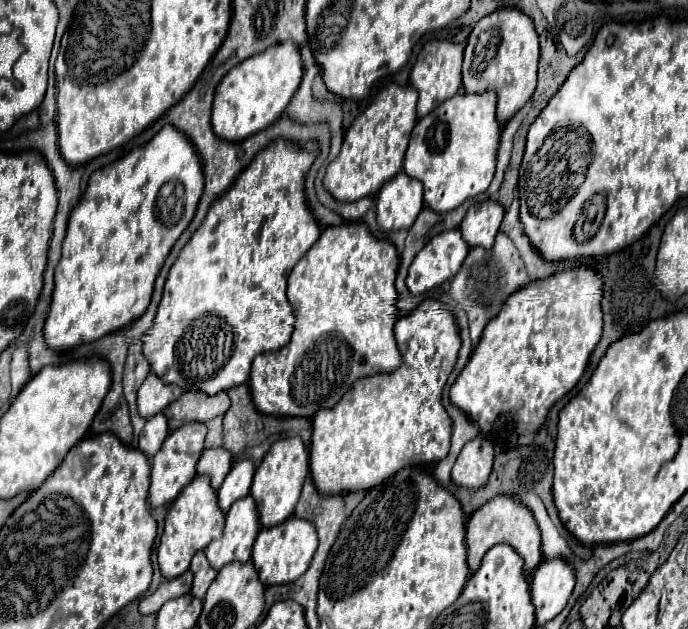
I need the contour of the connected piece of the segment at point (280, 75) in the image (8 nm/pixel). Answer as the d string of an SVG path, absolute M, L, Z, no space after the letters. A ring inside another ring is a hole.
M280 42L240 62L240 66L234 66L216 88L212 108L214 134L224 140L236 142L270 126L274 120L282 116L292 94L298 90L302 72L304 72L302 58L294 42Z

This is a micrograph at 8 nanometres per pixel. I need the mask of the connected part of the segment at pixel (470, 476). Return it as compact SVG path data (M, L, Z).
M478 436L472 442L466 442L464 450L460 452L454 468L452 480L456 486L462 488L480 488L486 484L494 460L494 446Z

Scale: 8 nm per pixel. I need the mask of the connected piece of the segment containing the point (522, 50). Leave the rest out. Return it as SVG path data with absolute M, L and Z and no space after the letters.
M518 8L496 10L476 22L468 36L462 64L464 92L482 94L484 90L494 90L498 94L498 120L504 124L534 94L538 56L538 32L532 18Z

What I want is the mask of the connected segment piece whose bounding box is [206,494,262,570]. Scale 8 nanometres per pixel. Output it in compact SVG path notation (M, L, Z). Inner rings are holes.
M248 494L232 504L226 512L226 528L218 540L212 540L206 548L208 562L220 570L222 566L238 560L248 562L252 556L252 544L260 532L258 504Z

